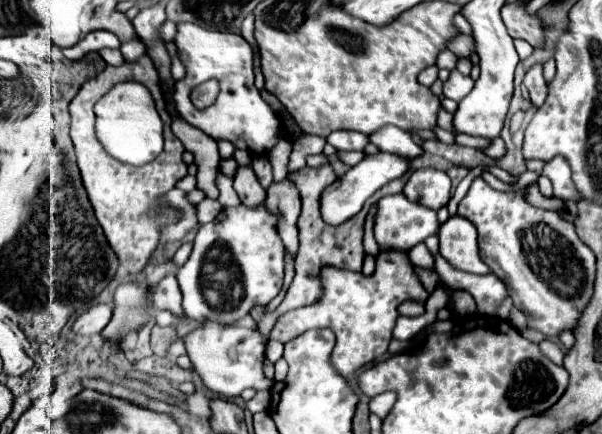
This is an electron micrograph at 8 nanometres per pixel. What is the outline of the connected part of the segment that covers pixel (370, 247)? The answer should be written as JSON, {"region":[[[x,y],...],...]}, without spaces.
{"region":[[[377,204],[371,206],[369,216],[367,216],[367,220],[365,220],[365,240],[363,240],[363,246],[365,246],[365,252],[367,252],[367,254],[377,256],[379,248],[377,248],[377,240],[373,240],[373,212],[377,212]]]}

